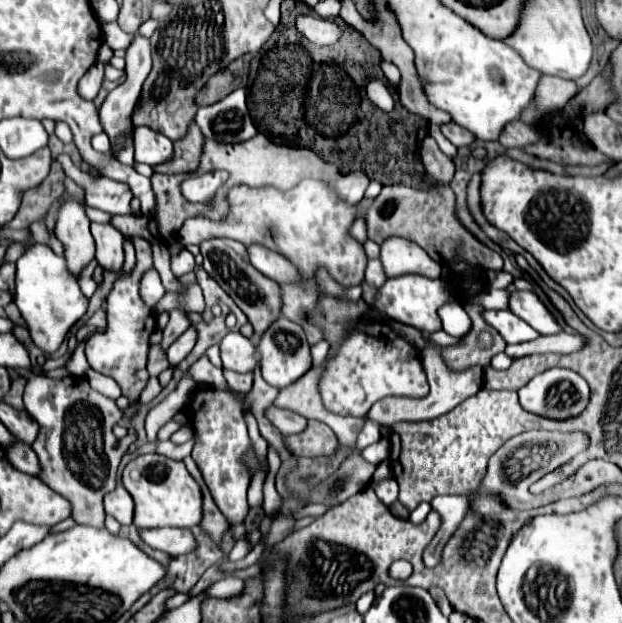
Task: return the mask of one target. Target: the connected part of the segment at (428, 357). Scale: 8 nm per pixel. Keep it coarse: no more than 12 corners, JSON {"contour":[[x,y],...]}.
{"contour":[[423,333],[425,399],[385,397],[369,419],[393,427],[449,413],[481,389],[483,369],[453,371]]}

